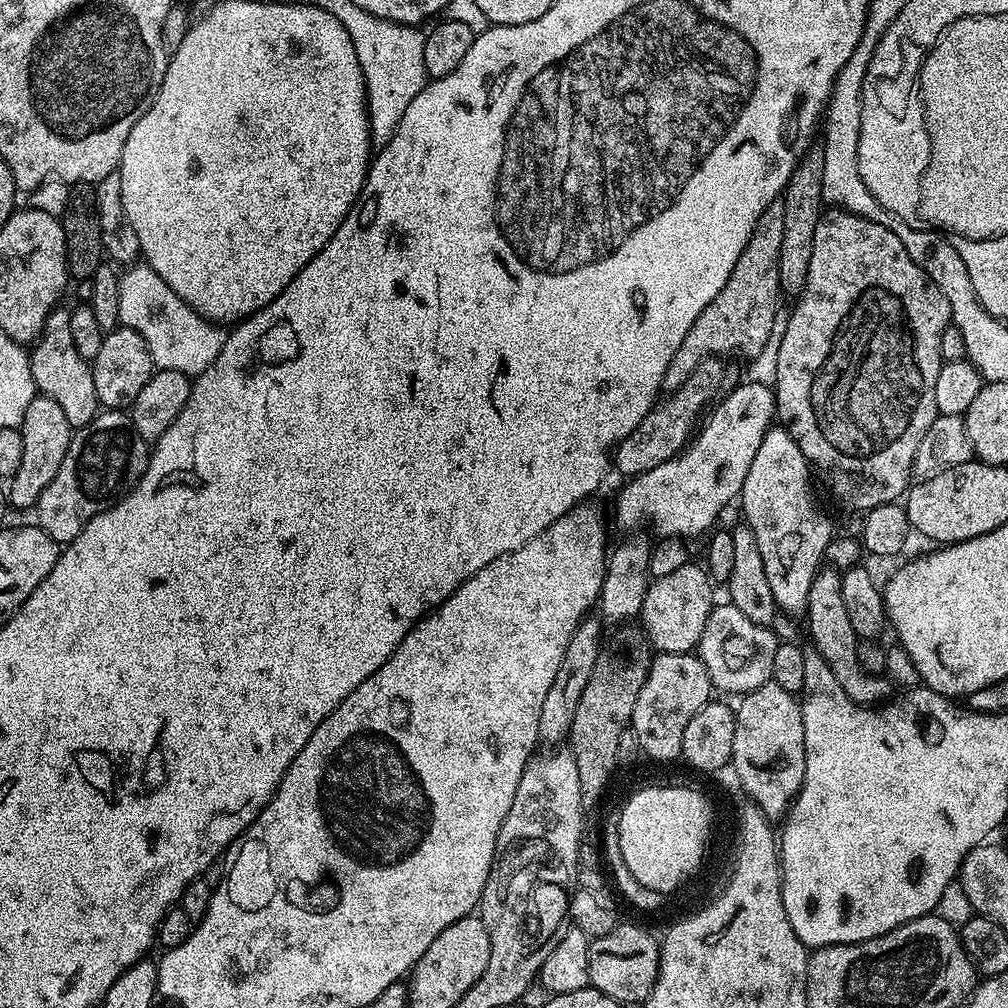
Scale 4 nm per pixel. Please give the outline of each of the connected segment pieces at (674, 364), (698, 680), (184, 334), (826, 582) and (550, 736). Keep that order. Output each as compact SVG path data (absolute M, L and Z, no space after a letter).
M777 202L764 211L762 218L758 218L746 242L746 250L742 250L738 262L734 262L734 270L730 270L730 278L726 278L726 286L718 290L714 302L710 302L710 306L698 314L686 338L682 338L682 346L678 346L664 375L665 393L677 392L706 358L751 358L762 354L770 338L774 318L778 315L776 303L782 300L778 282L778 254L782 254L782 230L786 226L786 218L782 218L783 209L783 203Z
M661 652L653 655L652 665L646 674L646 682L642 682L642 690L638 690L638 702L634 706L631 730L637 735L640 751L652 760L681 759L682 734L686 734L686 726L690 718L702 710L702 706L713 699L712 679L699 655L687 652Z
M137 262L127 269L128 272L119 277L118 314L120 324L125 328L142 334L146 342L146 350L150 350L150 358L157 369L178 370L189 378L195 378L206 371L218 358L218 350L222 350L225 329L199 316L195 310L154 270L143 262Z
M831 566L821 567L816 573L814 582L810 586L806 613L808 632L812 635L810 644L818 650L818 654L822 654L830 670L834 670L834 678L838 678L838 686L846 690L850 699L861 706L879 706L893 695L894 685L883 675L867 672L860 665L860 659L856 653L858 639L853 627L850 626L845 603L842 602L842 580L841 573Z
M589 614L584 621L574 630L570 638L570 646L566 646L566 654L562 654L562 663L558 666L558 674L554 674L554 682L550 682L550 691L542 702L542 714L538 718L538 734L541 741L548 746L560 746L572 735L572 723L574 722L574 710L578 710L578 702L582 699L582 690L586 690L586 682L590 682L590 674L594 674L594 662L598 662L598 654L602 643L602 632L600 636L600 624L602 620L599 615Z

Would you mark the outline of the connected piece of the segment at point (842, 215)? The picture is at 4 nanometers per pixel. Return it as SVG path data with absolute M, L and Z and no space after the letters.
M829 207L829 208L828 208L828 209L827 209L827 210L825 210L825 211L823 211L823 212L821 212L821 214L820 214L820 221L819 221L819 222L818 222L818 226L814 226L814 250L813 250L813 252L812 252L812 253L811 253L811 254L810 254L810 274L806 274L806 286L805 286L805 287L804 287L804 288L803 288L803 289L802 289L802 291L801 291L801 292L800 292L800 294L799 294L799 296L797 296L797 297L795 297L795 300L794 300L794 304L796 304L796 306L795 306L795 307L794 307L794 308L793 308L793 310L792 310L792 312L791 312L791 311L789 311L789 312L788 312L788 313L787 313L787 317L788 317L788 321L787 321L787 322L786 322L786 334L782 334L782 346L778 346L778 374L777 374L777 375L776 375L776 382L775 382L775 385L774 385L774 391L775 391L775 393L776 393L776 420L777 420L777 421L779 421L779 423L780 423L780 424L781 424L781 425L782 425L782 427L784 427L784 429L785 429L785 430L787 430L787 432L788 432L788 433L789 433L789 434L790 434L790 438L794 438L794 442L798 442L798 450L802 450L802 454L803 454L803 455L804 455L804 456L805 456L805 457L806 457L806 459L807 459L807 460L808 460L808 462L809 462L809 465L810 465L810 468L811 468L811 471L812 471L812 472L813 472L813 473L815 473L815 475L816 475L816 476L817 476L817 477L819 477L819 479L820 479L820 476L821 476L821 478L822 478L822 479L824 479L824 484L825 484L825 486L826 486L826 487L828 487L828 488L829 488L829 490L830 490L830 491L832 491L832 496L833 496L833 498L834 498L834 499L836 499L836 500L837 500L837 502L838 502L838 503L840 503L840 504L841 504L841 506L842 506L842 507L844 507L844 508L853 508L853 510L854 510L854 511L856 511L856 512L857 512L857 514L863 514L863 513L865 513L865 512L867 512L867 511L868 511L868 509L870 509L870 508L873 508L873 507L874 507L874 506L882 506L882 505L883 505L883 504L891 504L891 503L893 503L893 502L896 502L896 501L899 501L899 500L900 500L900 499L901 499L901 497L903 497L903 496L904 496L904 495L905 495L905 493L907 493L907 491L908 491L908 489L909 489L909 487L910 487L910 473L911 473L911 471L912 471L912 463L913 463L913 462L914 462L914 454L918 454L918 442L922 442L922 438L923 438L923 437L924 437L924 435L925 435L925 434L926 434L926 430L930 430L930 426L931 426L931 425L932 425L932 423L933 423L933 422L935 422L935 421L936 421L936 418L937 418L937 415L938 415L938 413L937 413L937 410L936 410L936 399L935 399L935 398L934 398L934 386L938 386L938 374L939 374L939 373L940 373L940 365L941 365L941 363L942 363L942 361L941 361L941 358L940 358L940 343L941 343L941 342L942 342L942 334L943 334L943 333L944 333L944 331L945 331L945 330L946 330L946 329L947 329L947 328L948 328L948 327L949 327L949 326L950 326L950 325L951 325L951 324L952 324L952 311L951 311L951 310L950 310L950 302L946 302L946 298L942 298L942 290L938 290L938 286L934 286L934 282L933 282L933 281L932 281L932 279L931 279L931 278L930 278L930 277L928 277L928 275L927 275L927 274L926 274L926 273L925 273L925 272L923 272L923 271L922 271L922 270L921 270L921 268L920 268L920 267L919 267L919 266L917 266L917 265L916 265L916 263L915 263L915 262L914 262L914 258L910 258L910 254L906 254L906 246L902 246L902 242L901 242L901 241L900 241L900 240L899 240L899 238L894 238L894 234L893 234L893 233L892 233L892 232L891 232L891 231L890 231L890 230L886 230L886 226L878 226L878 222L870 222L870 221L869 221L869 220L867 220L867 219L866 219L866 218L862 218L862 217L861 217L861 216L855 216L855 215L854 215L854 214L850 214L850 213L849 213L849 212L848 212L848 211L846 211L846 210L845 210L845 209L844 209L844 208L834 208L834 207Z

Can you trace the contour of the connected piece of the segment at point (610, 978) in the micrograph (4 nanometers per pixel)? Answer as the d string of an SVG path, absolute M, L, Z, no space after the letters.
M617 923L610 934L595 937L589 943L590 978L589 985L602 994L617 1000L622 1006L643 1005L644 999L656 981L660 965L660 945L657 937L652 937L644 928L636 924Z

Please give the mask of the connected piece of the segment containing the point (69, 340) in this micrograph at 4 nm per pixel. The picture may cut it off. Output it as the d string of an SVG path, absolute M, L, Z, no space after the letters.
M64 306L56 307L46 318L44 332L31 345L28 365L36 383L37 393L54 398L62 414L66 414L66 422L70 422L73 430L86 426L101 411L98 390L94 390L94 374L89 361L78 354L78 346L74 346L74 337L70 335L71 311Z

